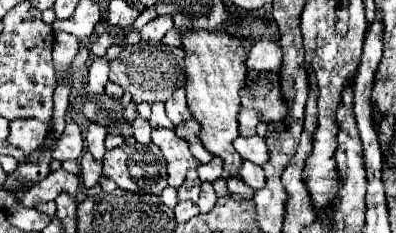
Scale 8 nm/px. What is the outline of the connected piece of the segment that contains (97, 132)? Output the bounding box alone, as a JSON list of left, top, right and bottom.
[86,122,108,158]

